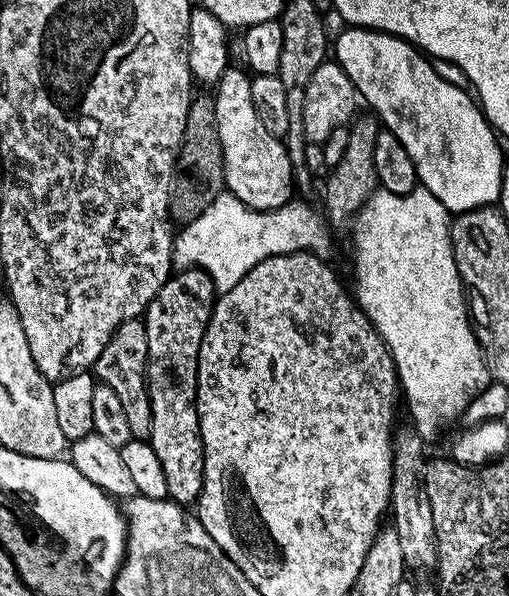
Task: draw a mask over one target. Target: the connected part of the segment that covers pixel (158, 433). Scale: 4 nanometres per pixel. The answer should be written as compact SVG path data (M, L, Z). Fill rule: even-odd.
M155 312L155 316L163 316L163 328L155 324L147 335L147 393L153 412L149 443L161 461L161 470L165 470L168 497L177 504L191 506L198 501L203 485L203 439L199 433L197 382L199 356L191 356L191 352L199 351L191 348L191 344L195 344L191 336L199 336L199 332L205 332L207 328L179 328L179 324L171 324L171 320L179 320L179 312ZM183 332L187 332L187 344L179 344Z

